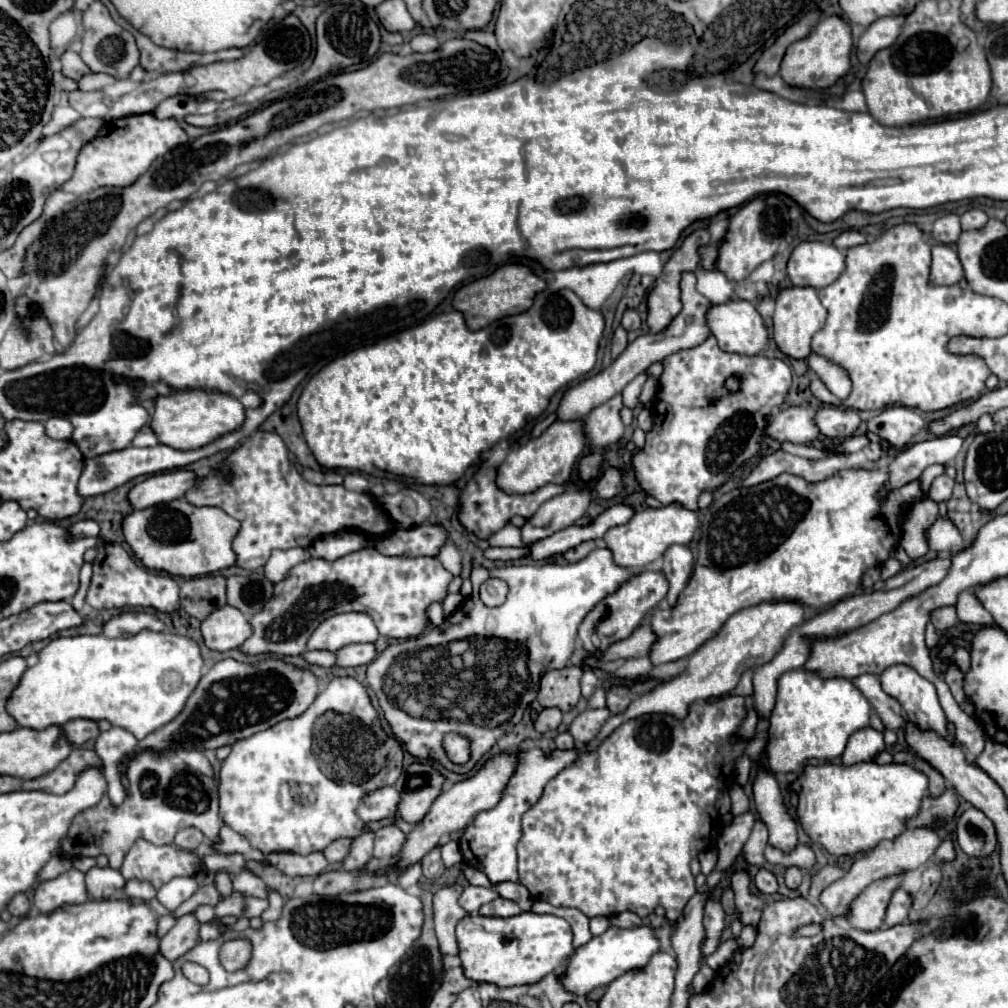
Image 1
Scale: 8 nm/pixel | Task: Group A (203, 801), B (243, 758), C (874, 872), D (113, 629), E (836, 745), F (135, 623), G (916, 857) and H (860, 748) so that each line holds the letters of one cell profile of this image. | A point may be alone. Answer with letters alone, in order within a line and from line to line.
A
B
C G
D F
E
H

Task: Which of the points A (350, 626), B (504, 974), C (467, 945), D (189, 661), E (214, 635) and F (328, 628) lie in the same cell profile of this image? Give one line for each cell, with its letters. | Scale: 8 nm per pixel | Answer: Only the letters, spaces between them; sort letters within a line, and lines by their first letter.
A F
B C
D
E

